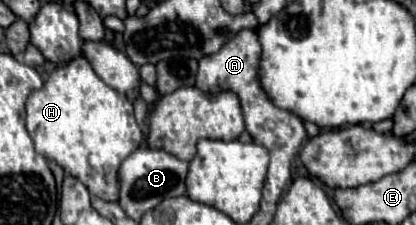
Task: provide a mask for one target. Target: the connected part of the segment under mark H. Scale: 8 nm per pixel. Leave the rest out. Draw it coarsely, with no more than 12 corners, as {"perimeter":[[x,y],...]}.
{"perimeter":[[85,57],[27,97],[39,155],[117,201],[141,145],[131,101]]}

